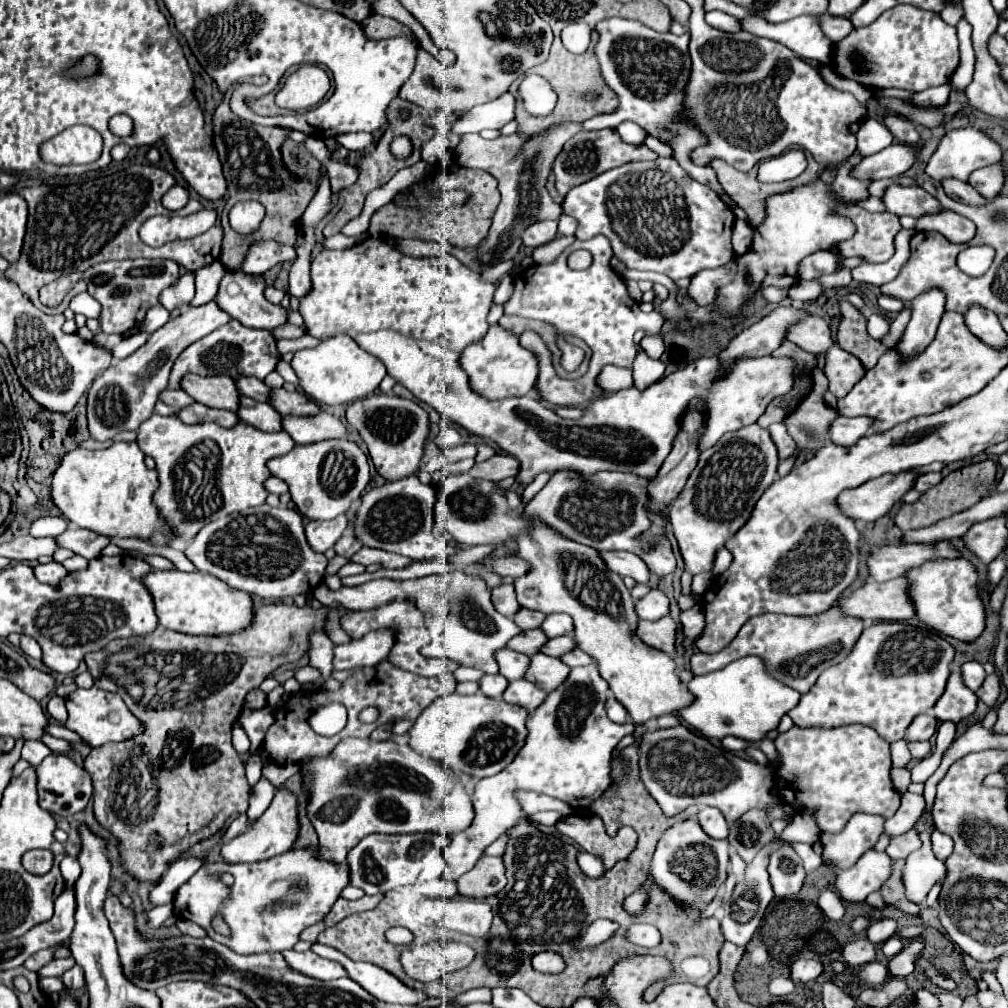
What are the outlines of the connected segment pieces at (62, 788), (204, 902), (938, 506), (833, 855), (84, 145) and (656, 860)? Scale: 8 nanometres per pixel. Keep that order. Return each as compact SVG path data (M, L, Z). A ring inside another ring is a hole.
M49 754L39 766L37 766L37 778L39 778L39 806L49 810L51 814L59 816L71 816L79 810L83 810L91 798L93 784L89 778L89 772L85 768L79 768L71 758L65 754Z
M291 850L277 858L269 858L265 862L253 862L253 864L205 864L201 866L189 882L185 882L177 894L175 894L175 916L181 916L185 920L191 920L199 924L209 938L217 940L219 944L229 946L237 954L259 954L259 952L283 952L291 950L299 942L299 934L307 928L317 924L329 910L333 908L333 902L337 902L341 890L349 884L349 870L343 864L331 864L323 860L313 858L313 850ZM223 874L233 874L235 884L229 888L221 882ZM215 914L223 914L225 922L231 928L231 938L225 938L217 934L211 928L211 918Z
M981 460L977 464L969 464L963 466L951 474L947 474L937 486L931 486L925 494L921 494L921 498L909 506L901 506L899 512L895 514L895 524L901 530L913 530L913 528L923 528L923 526L931 526L943 518L949 518L957 512L963 512L967 508L971 508L975 502L979 502L985 496L985 488L979 486L987 486L993 482L997 474L997 462L995 460Z
M853 814L841 834L821 834L823 858L835 866L853 866L865 850L871 850L883 834L883 818L873 814Z
M71 126L41 146L45 162L89 164L101 156L101 134L89 126Z
M689 818L677 822L657 842L657 850L653 854L651 874L657 884L663 886L671 896L683 900L689 908L703 910L717 894L721 884L727 878L727 864L729 864L729 844L725 840L709 838L697 818Z

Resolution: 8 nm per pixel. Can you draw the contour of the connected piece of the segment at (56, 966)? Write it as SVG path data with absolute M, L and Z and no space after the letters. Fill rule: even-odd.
M73 958L51 960L49 964L45 964L45 966L37 972L37 976L39 976L39 978L47 978L47 976L61 976L61 974L63 974L65 970L69 970L73 964L75 964L75 960L73 960Z

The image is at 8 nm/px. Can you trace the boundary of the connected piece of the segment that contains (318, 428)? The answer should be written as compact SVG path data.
M331 414L315 416L283 416L285 432L295 440L295 444L311 444L327 438L345 438L345 426L339 418Z

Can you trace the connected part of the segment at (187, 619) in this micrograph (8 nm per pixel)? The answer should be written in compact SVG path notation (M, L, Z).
M151 570L143 578L145 588L149 590L155 614L159 618L159 624L167 630L183 632L183 634L229 634L237 632L241 628L247 628L253 620L253 606L251 596L233 590L219 578L213 578L213 574L205 572L179 572L179 570Z

